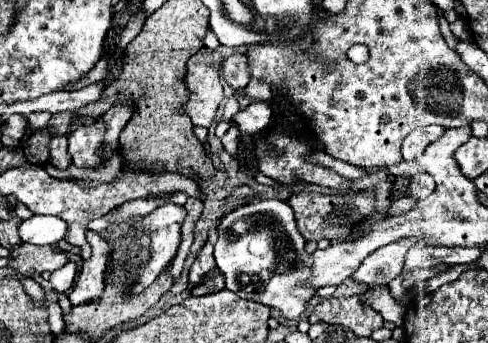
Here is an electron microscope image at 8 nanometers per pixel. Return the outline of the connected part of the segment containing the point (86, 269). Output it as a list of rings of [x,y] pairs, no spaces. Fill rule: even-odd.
[[[86,232],[86,240],[92,246],[92,256],[88,262],[84,262],[78,280],[72,288],[72,292],[68,294],[68,300],[78,306],[78,304],[88,304],[94,302],[102,296],[104,292],[104,268],[106,268],[106,252],[108,252],[108,244],[104,242],[104,238],[96,232]]]

